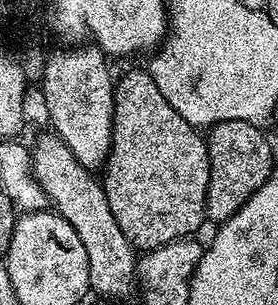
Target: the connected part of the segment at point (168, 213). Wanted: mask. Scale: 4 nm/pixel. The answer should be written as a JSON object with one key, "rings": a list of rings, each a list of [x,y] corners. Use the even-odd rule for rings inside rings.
{"rings":[[[149,70],[126,71],[117,76],[114,85],[114,120],[112,141],[106,162],[100,171],[100,182],[108,197],[108,209],[120,225],[120,233],[128,237],[135,249],[143,252],[163,247],[177,239],[197,236],[202,223],[207,222],[206,198],[208,197],[208,149],[199,128],[193,127],[168,101],[150,76]]]}

